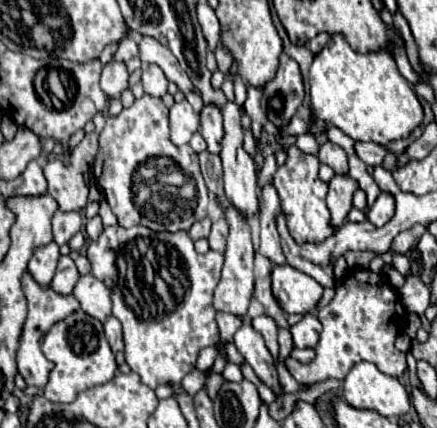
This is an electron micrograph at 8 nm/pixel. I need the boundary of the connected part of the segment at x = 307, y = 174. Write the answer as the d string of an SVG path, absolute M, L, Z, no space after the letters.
M297 147L287 149L287 163L279 167L273 175L273 185L281 199L281 209L287 219L287 227L291 237L297 243L321 243L329 235L333 235L337 229L331 225L331 215L325 205L327 195L327 183L319 179L319 159L317 155L303 153Z

